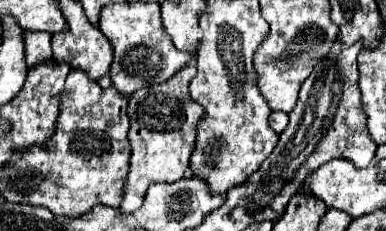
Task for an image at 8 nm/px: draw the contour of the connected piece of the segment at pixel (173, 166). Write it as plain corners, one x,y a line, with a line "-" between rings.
189,62
185,68
171,76
167,82
157,86
149,86
137,90
129,98
129,144
131,144
131,164
129,174
123,186
123,202
119,206
121,212
133,212
141,208
143,196
153,182
175,182
181,180
185,170
189,168
189,156
195,144
195,126
203,116
203,108
193,102
189,96
189,82
193,78
193,64

